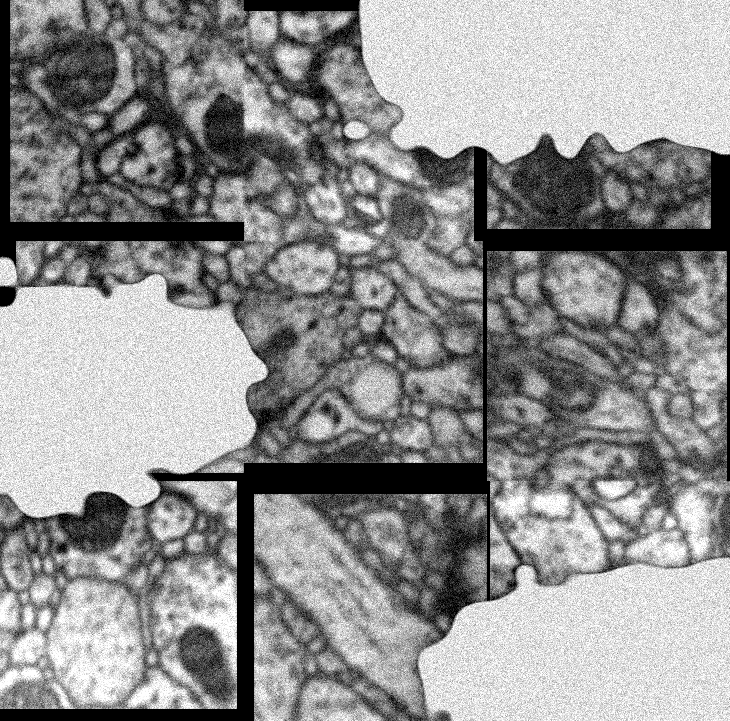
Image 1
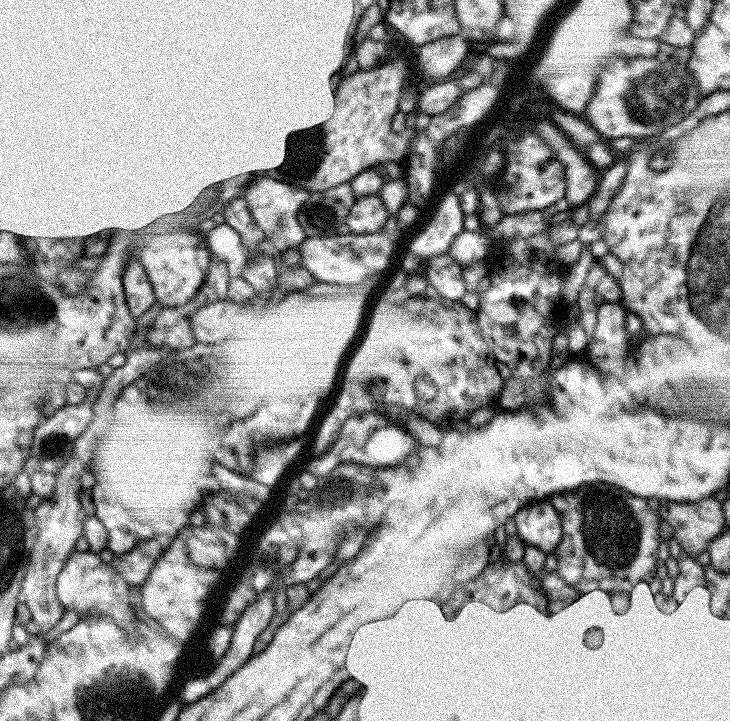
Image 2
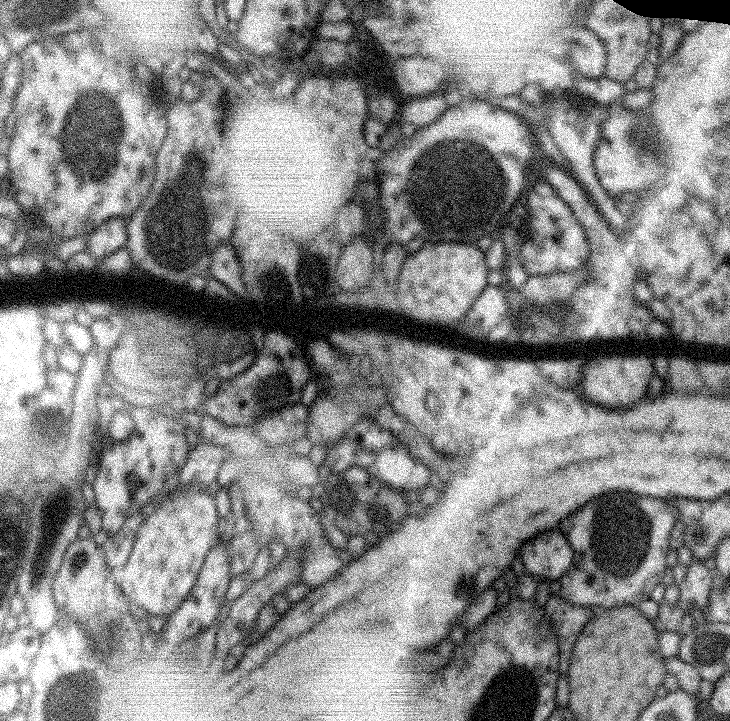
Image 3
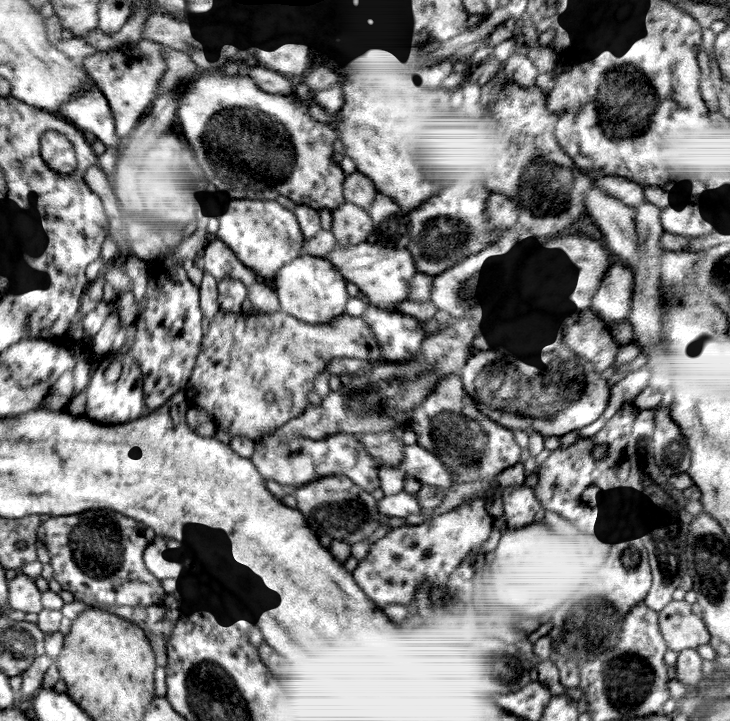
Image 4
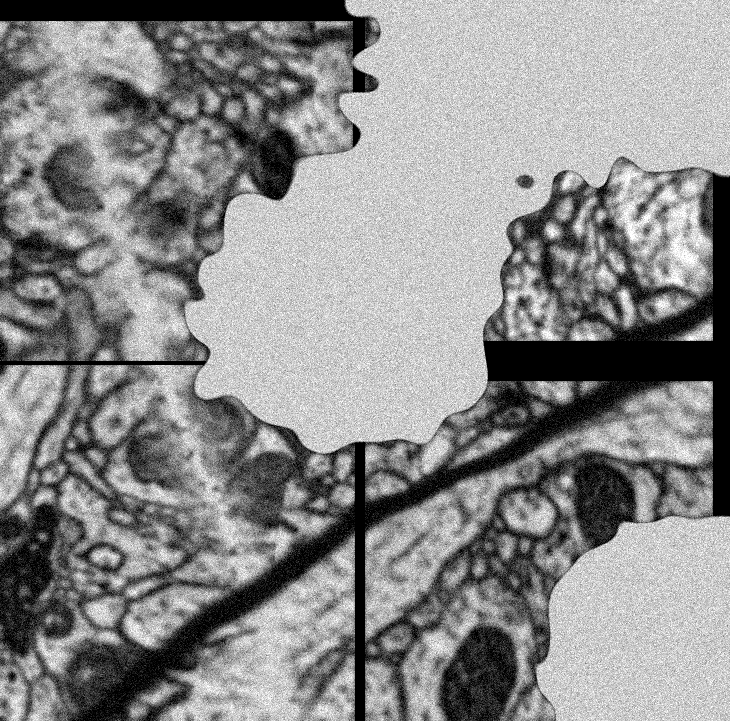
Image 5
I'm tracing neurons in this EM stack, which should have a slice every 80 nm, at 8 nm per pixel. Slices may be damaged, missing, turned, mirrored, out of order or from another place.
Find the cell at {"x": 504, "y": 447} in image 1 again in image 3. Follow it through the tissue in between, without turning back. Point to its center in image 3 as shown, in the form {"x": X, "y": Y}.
{"x": 206, "y": 464}

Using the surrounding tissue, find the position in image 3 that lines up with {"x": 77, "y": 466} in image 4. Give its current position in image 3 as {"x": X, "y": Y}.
{"x": 643, "y": 446}

